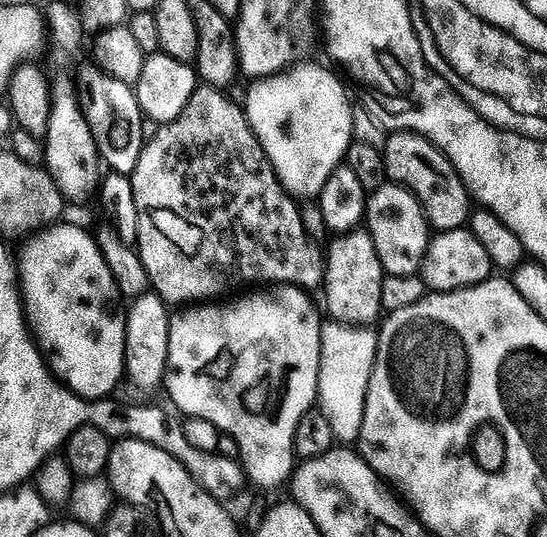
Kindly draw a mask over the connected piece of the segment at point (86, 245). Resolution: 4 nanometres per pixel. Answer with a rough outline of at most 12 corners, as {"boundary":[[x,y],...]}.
{"boundary":[[36,232],[25,320],[77,397],[124,380],[127,322],[98,240]]}

